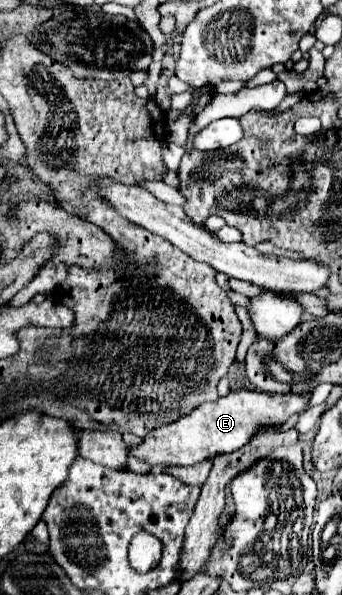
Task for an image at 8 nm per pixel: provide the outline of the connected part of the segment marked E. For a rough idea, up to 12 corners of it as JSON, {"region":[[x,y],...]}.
{"region":[[237,389],[151,429],[127,455],[195,465],[285,423],[307,397]]}

